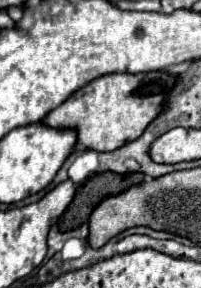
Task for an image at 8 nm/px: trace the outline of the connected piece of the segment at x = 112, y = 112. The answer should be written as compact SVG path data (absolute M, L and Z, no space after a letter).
M168 71L110 73L78 89L72 97L68 97L68 101L58 105L44 123L50 123L50 127L76 129L78 143L86 149L114 151L144 133L144 129L160 115L160 109L164 109L164 101L168 101L170 89L174 89L178 81L180 79Z

